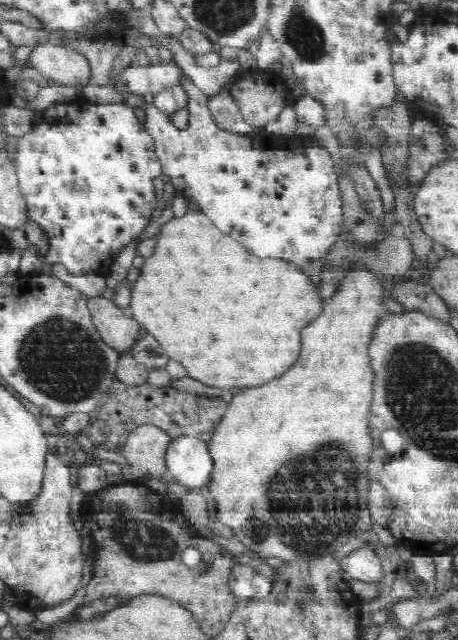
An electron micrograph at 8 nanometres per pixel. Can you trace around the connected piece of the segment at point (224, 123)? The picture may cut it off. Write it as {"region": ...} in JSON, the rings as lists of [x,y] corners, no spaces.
{"region":[[[226,90],[218,92],[208,98],[206,102],[208,112],[212,115],[212,121],[217,128],[232,135],[247,135],[253,133],[254,126],[247,124],[240,111],[238,105],[234,103],[234,99]]]}

